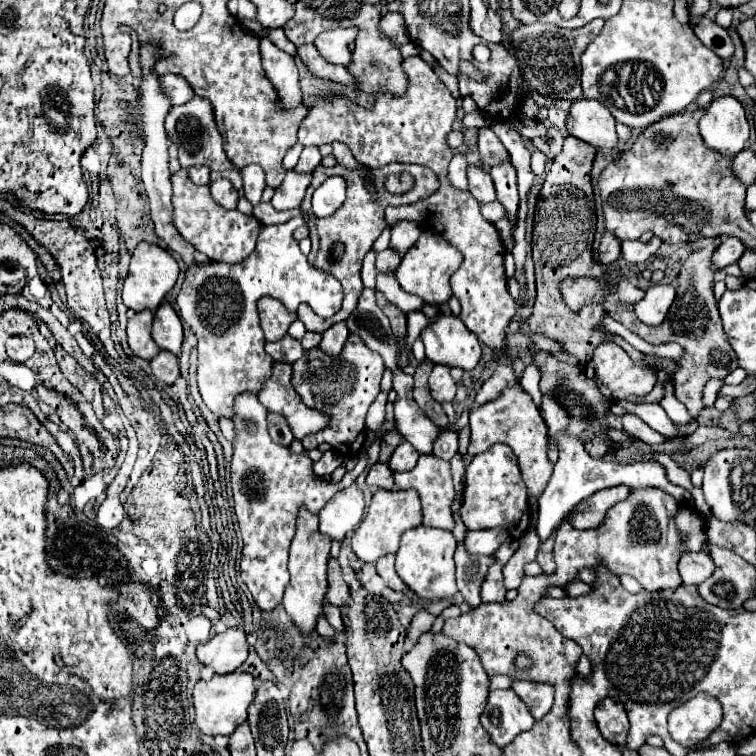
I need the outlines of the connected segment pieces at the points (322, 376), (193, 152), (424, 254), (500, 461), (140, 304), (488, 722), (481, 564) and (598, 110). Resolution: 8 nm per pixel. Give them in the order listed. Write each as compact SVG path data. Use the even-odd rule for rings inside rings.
M349 335L341 355L333 359L325 355L319 347L307 351L295 365L291 383L299 393L301 401L309 409L317 409L321 413L329 413L329 427L325 431L317 431L303 439L305 449L317 449L321 443L329 443L335 451L339 451L345 459L357 457L361 447L365 445L365 415L369 405L379 395L381 375L383 375L383 359L375 351L369 351L357 335Z
M193 97L189 103L173 107L167 115L165 129L169 139L179 147L179 163L183 169L189 169L193 165L207 165L211 171L225 171L235 169L229 159L225 157L225 151L221 147L221 133L215 125L213 107L203 97Z
M421 233L417 243L403 255L399 267L395 269L395 277L405 291L419 295L425 303L441 305L447 303L451 297L449 277L459 269L461 263L463 255L453 245L449 245L439 233Z
M493 445L489 451L475 455L465 475L465 493L461 517L467 529L493 529L505 527L511 537L519 537L529 523L525 519L525 511L529 511L525 483L521 483L521 471L517 467L517 457L505 445Z
M139 243L135 247L135 251L133 251L131 265L129 265L129 275L127 275L125 283L123 283L123 301L133 311L143 311L143 309L157 311L163 297L173 289L177 277L179 277L179 265L171 257L169 251L165 251L159 245Z
M513 689L491 691L489 703L481 715L481 725L491 735L493 743L505 747L519 733L529 731L535 719L529 707L515 695Z
M459 543L457 551L455 551L455 563L457 563L457 585L459 585L459 593L465 597L465 601L471 607L477 607L481 603L479 597L479 589L481 583L485 579L487 567L493 559L489 557L473 557L465 551L465 545Z
M577 99L571 105L567 131L593 147L617 147L613 115L609 115L607 107L591 99Z

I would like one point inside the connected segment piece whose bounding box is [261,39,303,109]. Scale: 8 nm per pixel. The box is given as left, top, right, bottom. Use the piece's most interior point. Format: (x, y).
(280, 68)

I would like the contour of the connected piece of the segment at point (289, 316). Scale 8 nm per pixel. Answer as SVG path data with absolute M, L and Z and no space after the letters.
M261 297L257 301L257 309L259 309L261 329L267 341L279 341L281 337L285 337L289 325L297 319L293 311L289 311L279 299L273 297Z

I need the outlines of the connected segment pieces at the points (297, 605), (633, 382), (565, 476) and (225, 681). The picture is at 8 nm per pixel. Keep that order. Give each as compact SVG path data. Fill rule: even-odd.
M299 511L297 533L295 533L295 539L291 543L291 553L289 553L291 581L283 595L283 607L293 619L293 623L299 627L299 631L303 631L305 635L309 635L315 629L317 617L323 615L323 599L327 593L329 549L331 549L331 539L327 535L321 535L317 515L311 511Z
M601 343L591 361L593 379L609 401L625 399L627 395L647 395L655 387L655 373L635 363L617 343Z
M543 395L543 401L541 401L541 411L543 411L543 419L549 427L549 435L551 437L557 437L557 447L559 447L559 459L555 463L555 469L553 469L553 475L543 491L543 495L539 497L539 515L537 515L537 523L535 523L535 529L541 537L541 541L545 541L553 529L567 517L569 511L575 509L577 503L581 503L583 499L587 499L589 495L593 495L595 491L599 489L605 489L605 487L615 487L615 485L627 485L627 487L659 487L667 493L671 493L679 503L693 503L693 497L689 491L685 491L683 487L677 487L677 485L671 485L669 479L665 477L665 467L651 459L651 461L643 461L643 463L617 463L617 461L605 461L605 459L593 459L585 447L583 447L583 441L575 435L569 435L567 433L567 425L571 421L571 415L561 407L561 403L557 403L557 399L549 397L549 395Z
M243 671L213 675L209 681L197 681L193 689L195 723L205 735L231 735L237 725L247 721L247 707L255 697L255 677Z

